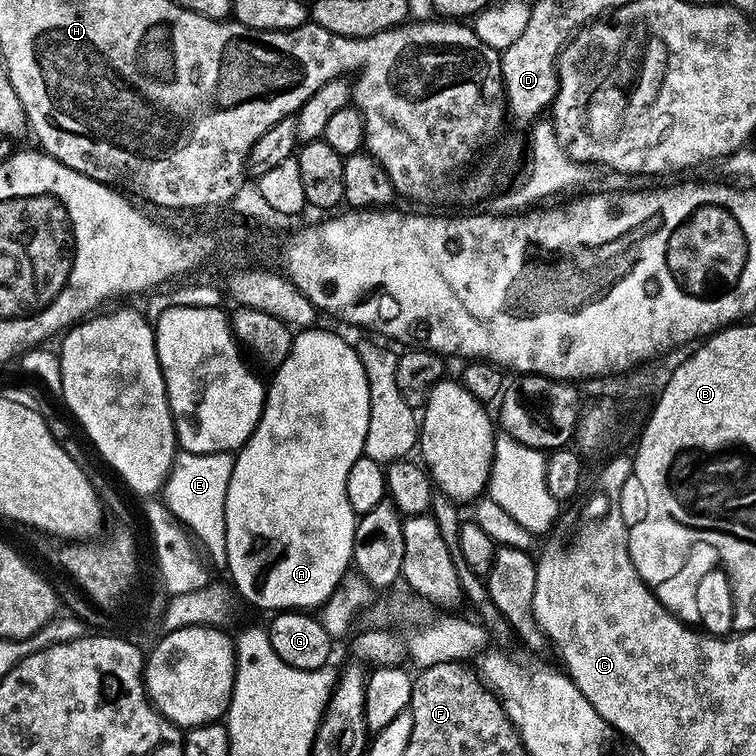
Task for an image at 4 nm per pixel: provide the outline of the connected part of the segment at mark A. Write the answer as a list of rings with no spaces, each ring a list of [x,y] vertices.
[[[313,326],[297,331],[292,338],[290,346],[290,354],[281,362],[271,373],[272,381],[269,379],[266,384],[264,394],[264,409],[260,415],[258,426],[254,430],[254,434],[250,434],[250,438],[235,453],[233,462],[233,472],[230,474],[229,488],[226,490],[225,500],[225,522],[226,522],[226,554],[228,562],[226,567],[227,574],[232,575],[232,584],[240,591],[240,596],[244,600],[249,600],[252,604],[257,604],[260,608],[272,608],[271,610],[319,610],[324,607],[324,603],[334,594],[334,590],[344,581],[344,577],[349,575],[350,565],[352,564],[352,551],[354,550],[354,530],[356,529],[356,521],[358,513],[350,506],[350,498],[346,498],[346,477],[350,475],[350,466],[354,466],[354,462],[358,462],[358,458],[364,455],[364,439],[366,438],[367,426],[370,424],[370,387],[367,386],[366,373],[363,370],[362,360],[357,352],[355,343],[347,344],[342,337],[336,332],[331,332],[328,328],[320,328],[321,326]]]

